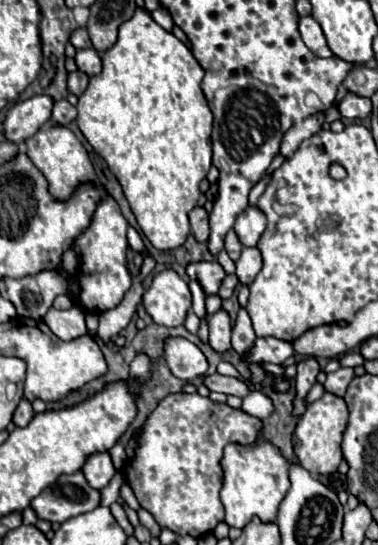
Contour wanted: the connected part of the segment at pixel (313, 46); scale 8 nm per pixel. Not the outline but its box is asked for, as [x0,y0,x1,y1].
[300,16,332,58]

